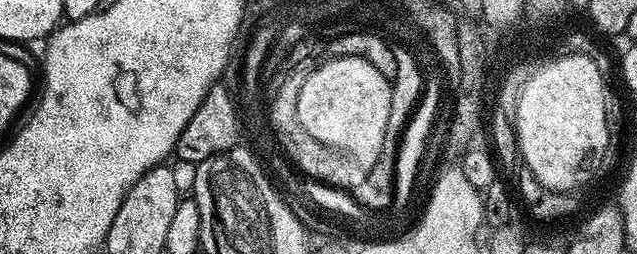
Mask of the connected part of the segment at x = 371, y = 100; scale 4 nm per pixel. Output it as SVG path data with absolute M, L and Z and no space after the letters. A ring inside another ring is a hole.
M334 58L312 81L306 82L299 98L301 124L309 136L322 145L344 152L360 168L369 172L382 159L384 128L388 128L391 97L386 93L386 77L363 58Z

